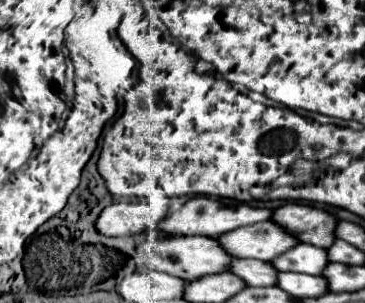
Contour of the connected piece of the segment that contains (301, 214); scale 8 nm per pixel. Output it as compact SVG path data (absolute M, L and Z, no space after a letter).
M283 204L273 210L273 222L285 226L299 242L313 244L317 248L329 248L335 240L337 220L325 210L307 204Z

